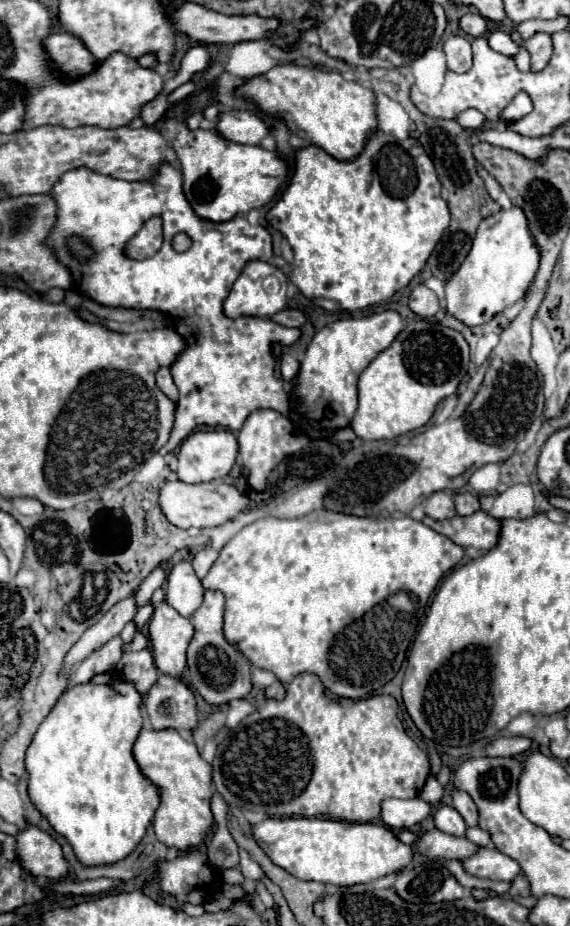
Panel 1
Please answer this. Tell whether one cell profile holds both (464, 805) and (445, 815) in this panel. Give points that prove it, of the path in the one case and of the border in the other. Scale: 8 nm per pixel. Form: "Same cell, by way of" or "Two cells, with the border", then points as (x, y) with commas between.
Two cells, with the border (452, 805), (453, 808), (455, 808), (455, 810), (459, 812), (459, 814), (463, 817), (463, 820), (465, 820), (465, 824), (468, 827)

